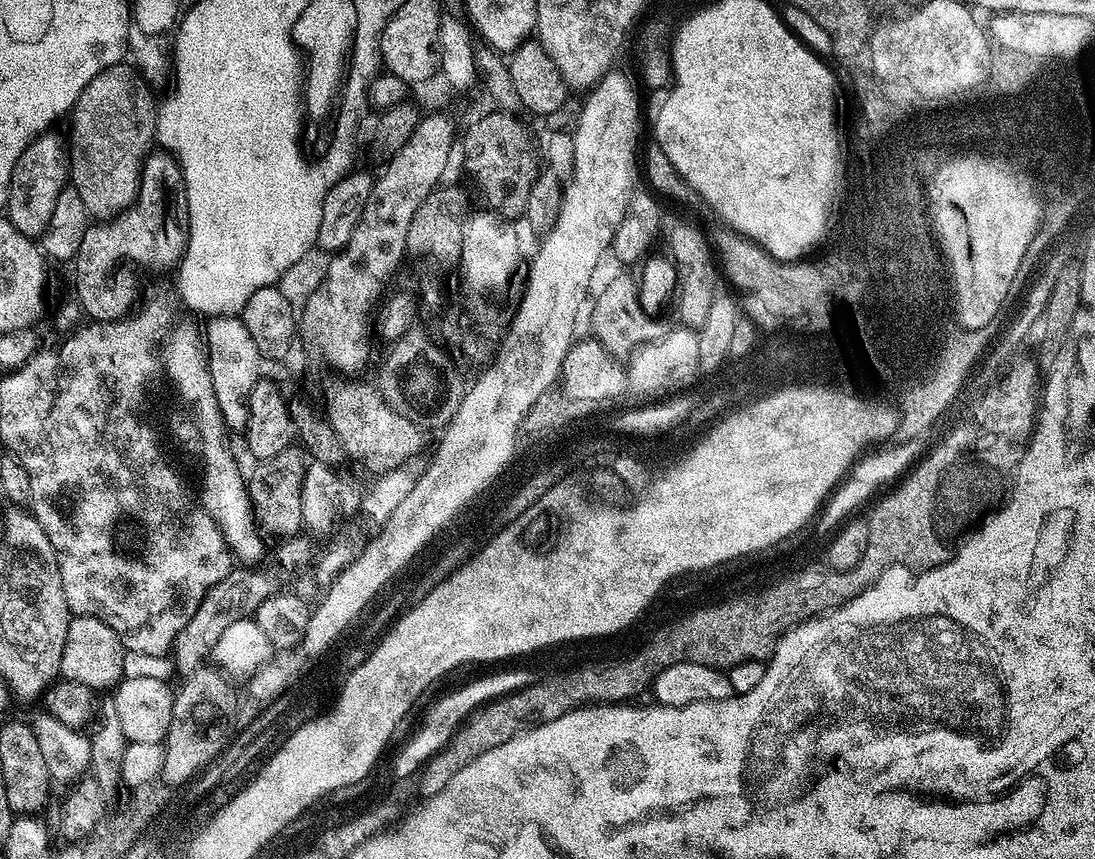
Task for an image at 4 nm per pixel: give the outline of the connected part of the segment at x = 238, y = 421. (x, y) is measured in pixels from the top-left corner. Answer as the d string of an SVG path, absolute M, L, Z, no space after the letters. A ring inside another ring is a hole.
M217 316L209 319L208 336L206 332L206 351L210 376L214 382L214 396L218 398L220 416L229 433L240 434L248 431L248 399L254 386L262 378L260 364L262 357L258 346L254 346L254 338L250 338L250 330L246 330L243 319L234 316Z

